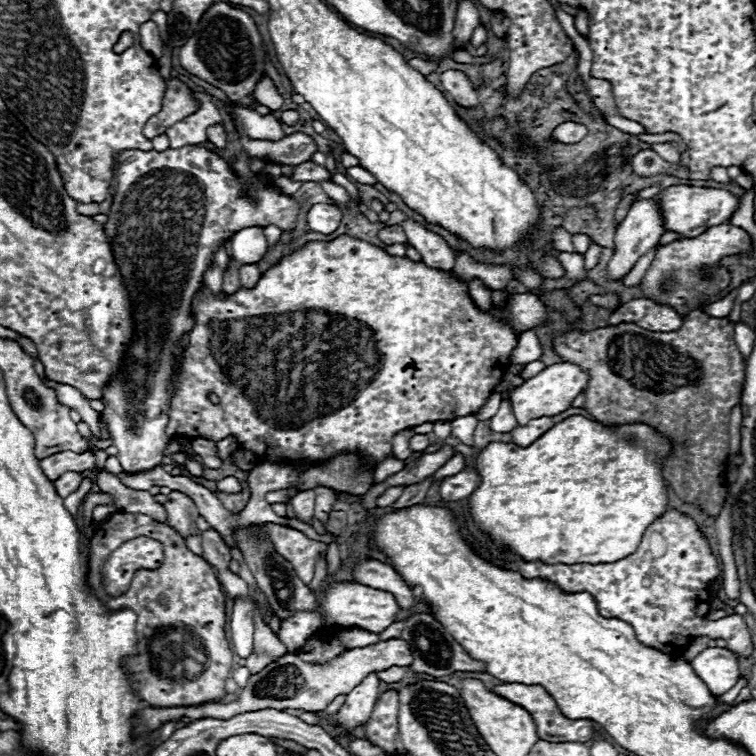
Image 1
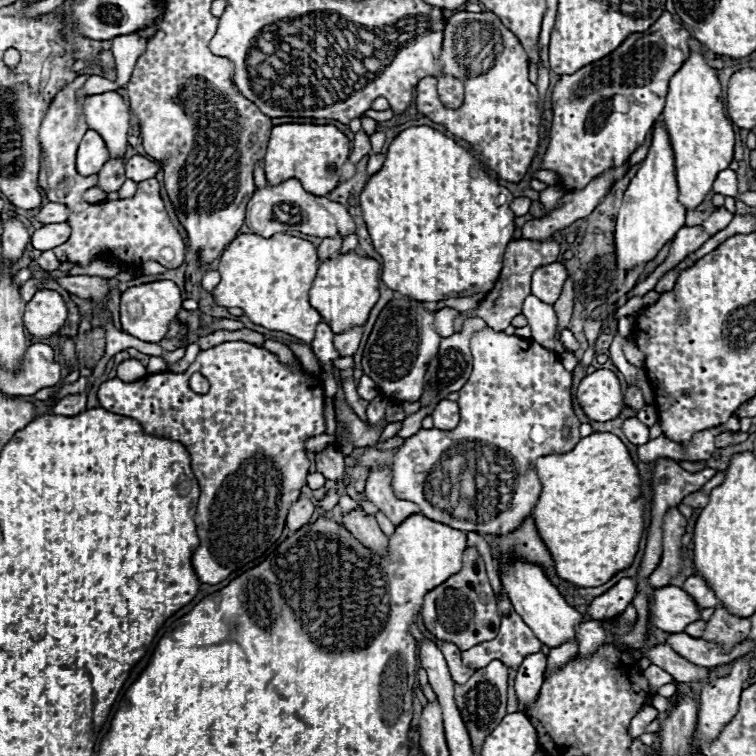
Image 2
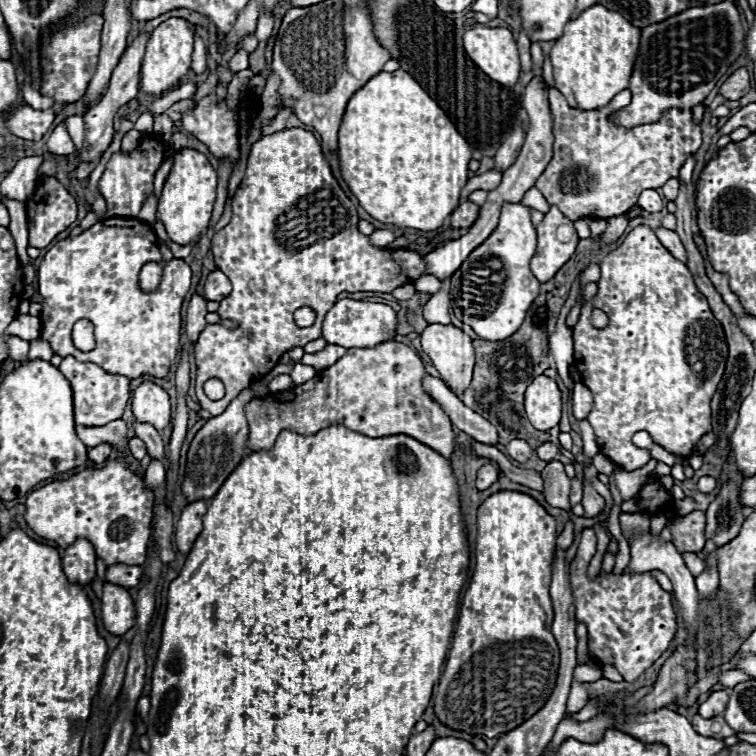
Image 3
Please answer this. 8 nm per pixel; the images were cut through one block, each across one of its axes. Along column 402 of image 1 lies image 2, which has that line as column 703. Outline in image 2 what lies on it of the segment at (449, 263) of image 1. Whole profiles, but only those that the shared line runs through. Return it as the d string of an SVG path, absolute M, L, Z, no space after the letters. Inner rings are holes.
M718 208L714 214L710 214L710 218L706 218L702 222L702 228L708 232L708 236L714 236L716 232L724 230L732 218L734 218L732 212L728 212L726 208Z

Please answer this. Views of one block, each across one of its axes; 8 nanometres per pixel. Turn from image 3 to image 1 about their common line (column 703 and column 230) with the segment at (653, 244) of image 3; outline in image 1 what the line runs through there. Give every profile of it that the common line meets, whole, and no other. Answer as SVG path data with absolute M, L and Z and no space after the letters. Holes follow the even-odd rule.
M348 234L336 236L332 242L308 242L292 254L284 254L278 264L270 266L258 280L254 288L240 288L232 296L214 294L208 286L202 286L192 300L194 326L182 336L182 358L178 362L178 380L172 390L170 410L168 410L168 436L180 438L206 438L224 440L234 436L242 450L250 450L260 458L260 462L302 462L302 464L326 464L342 452L356 452L368 466L378 466L384 458L394 456L390 440L394 434L406 428L414 428L424 422L454 420L458 416L474 414L490 396L492 388L502 380L510 366L510 352L516 346L518 334L514 334L508 324L506 302L494 306L496 312L490 316L482 312L468 296L468 284L452 278L450 270L434 270L424 262L412 262L406 256L390 256L382 248L372 246L364 240L352 238ZM208 392L220 398L220 406L208 400Z

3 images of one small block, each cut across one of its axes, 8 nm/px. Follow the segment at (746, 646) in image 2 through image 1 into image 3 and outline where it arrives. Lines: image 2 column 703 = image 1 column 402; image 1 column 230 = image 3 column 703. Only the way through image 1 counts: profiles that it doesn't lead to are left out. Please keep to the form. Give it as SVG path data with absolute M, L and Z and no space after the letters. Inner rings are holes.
M724 690L710 692L710 696L700 704L698 714L700 716L718 716L718 714L724 712L726 704L728 704L728 694Z

